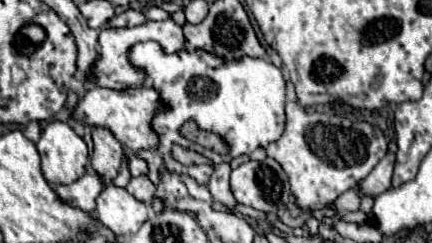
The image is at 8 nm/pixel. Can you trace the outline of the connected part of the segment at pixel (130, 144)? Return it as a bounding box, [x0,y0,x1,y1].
[73,87,163,151]

